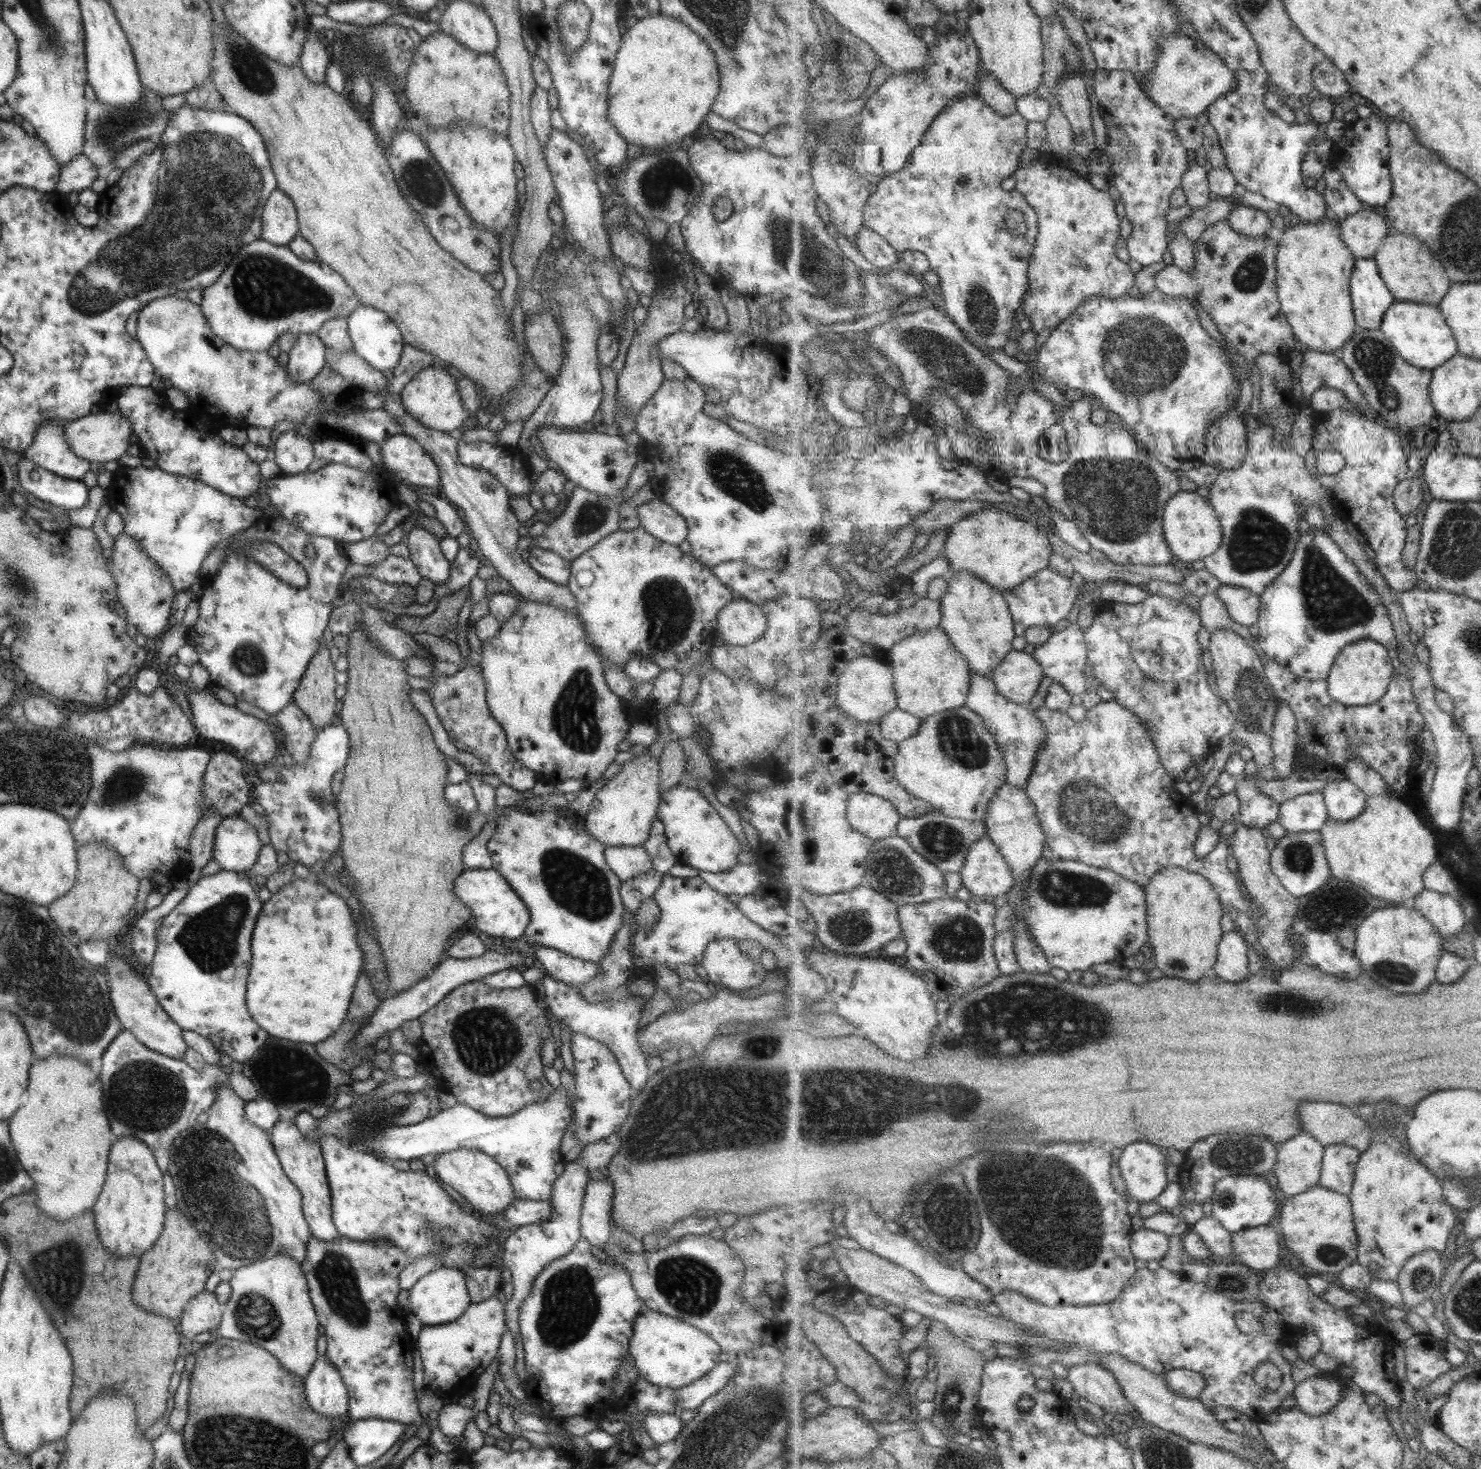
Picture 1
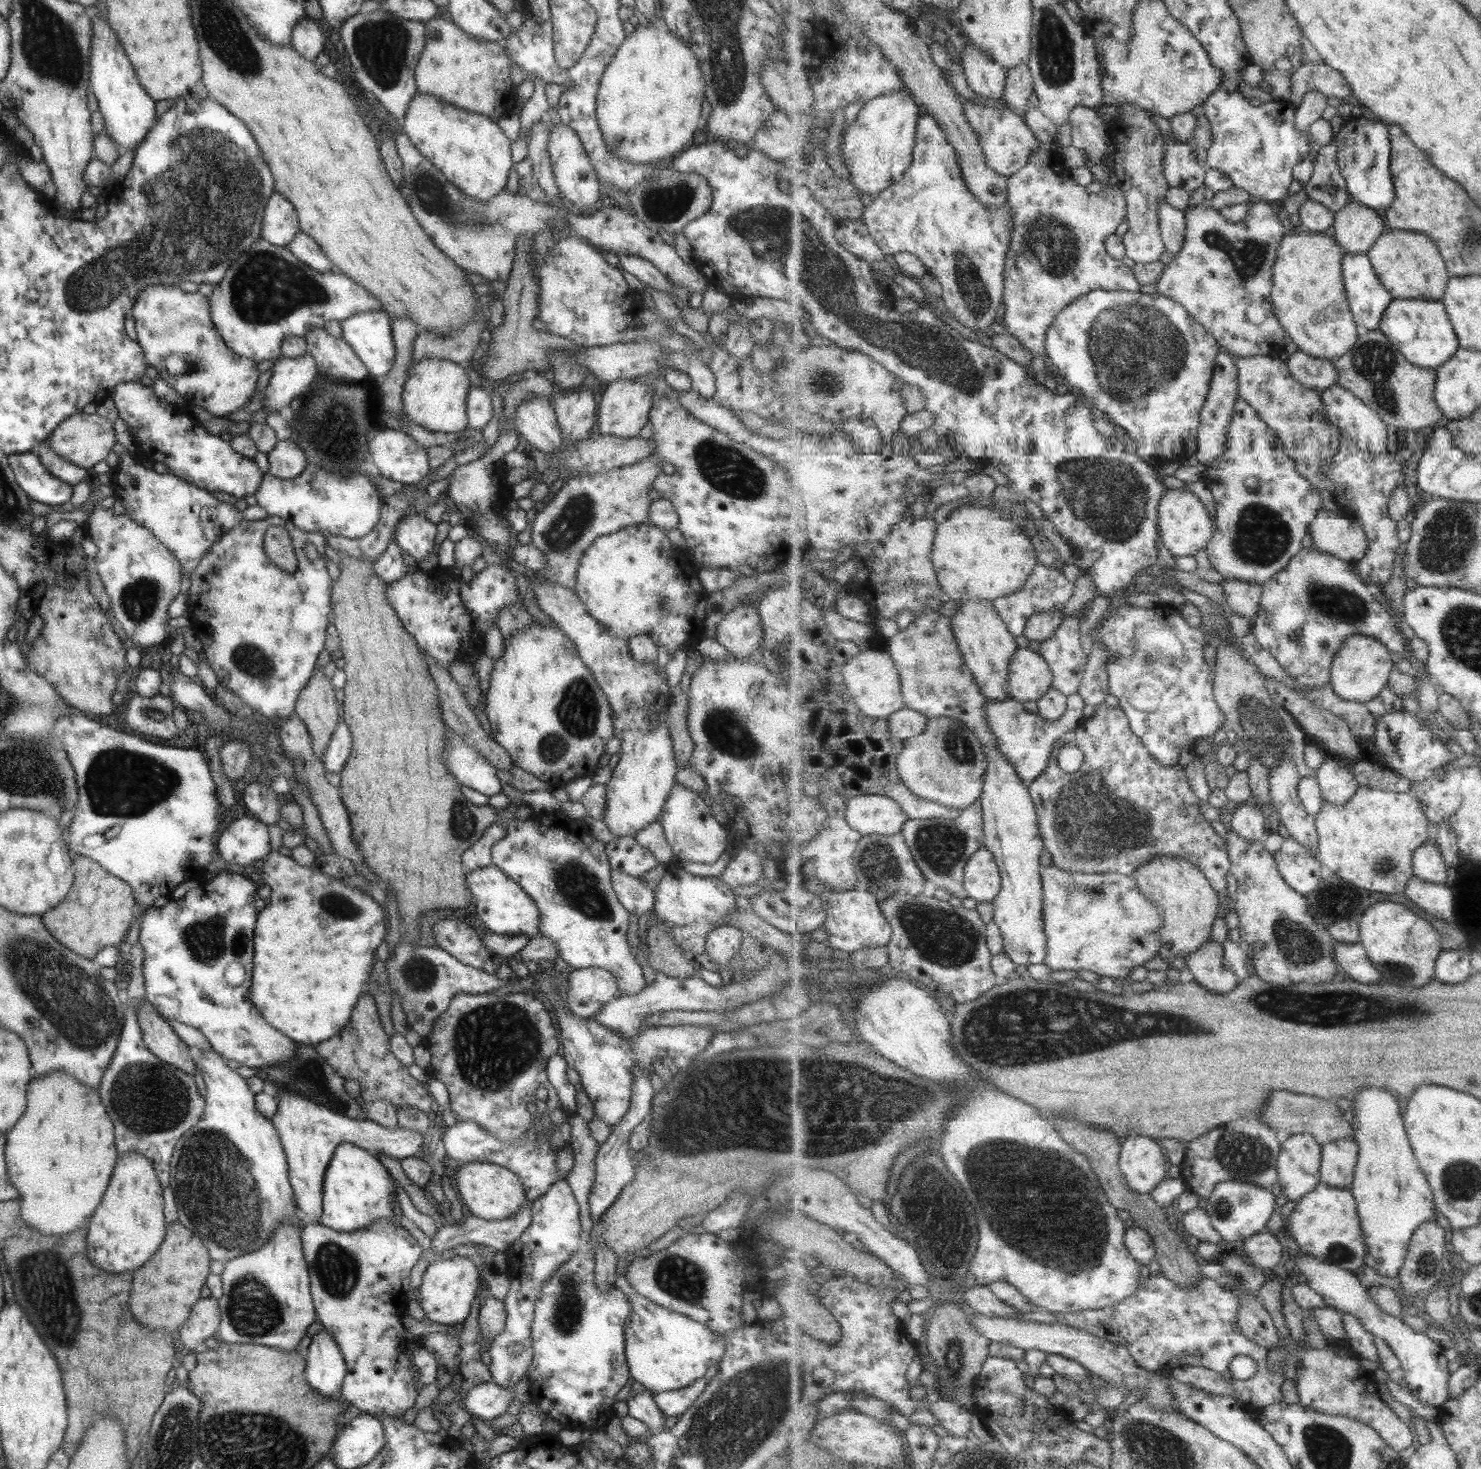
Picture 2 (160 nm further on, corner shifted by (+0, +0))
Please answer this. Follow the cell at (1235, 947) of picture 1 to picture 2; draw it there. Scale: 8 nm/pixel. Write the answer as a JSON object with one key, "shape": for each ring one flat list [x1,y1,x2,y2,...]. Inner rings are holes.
{"shape":[[1216,941,1206,942,1203,948,1188,958,1188,969,1193,982,1205,989,1219,994,1233,991,1237,985,1237,976,1231,969,1225,968,1223,946]]}

